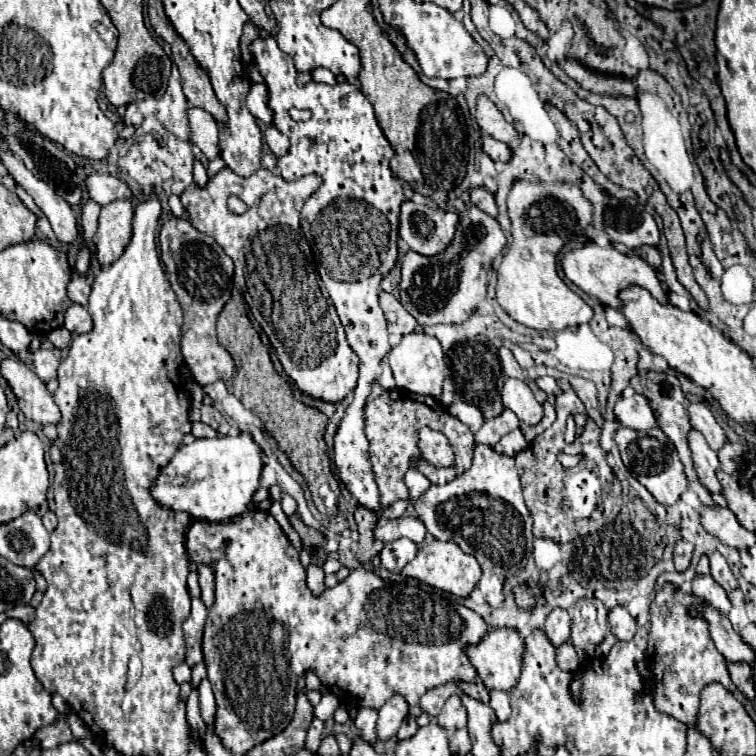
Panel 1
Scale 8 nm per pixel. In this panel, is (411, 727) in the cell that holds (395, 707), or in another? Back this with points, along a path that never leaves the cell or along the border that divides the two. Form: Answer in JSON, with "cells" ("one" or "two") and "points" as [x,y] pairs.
{"cells":"two","points":[[396,737],[397,732],[399,731],[401,724],[403,723],[403,720],[405,720],[405,718],[407,718],[407,716],[409,715]]}

